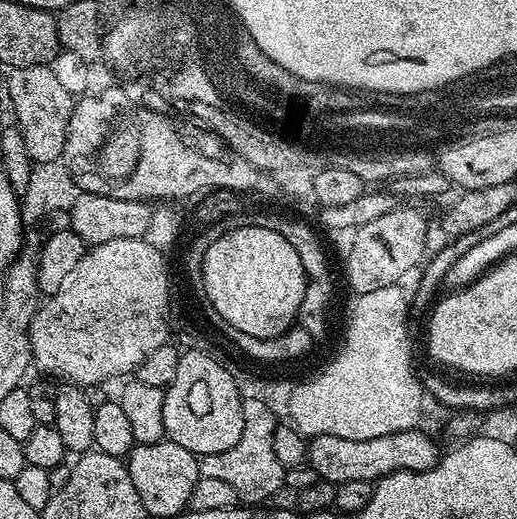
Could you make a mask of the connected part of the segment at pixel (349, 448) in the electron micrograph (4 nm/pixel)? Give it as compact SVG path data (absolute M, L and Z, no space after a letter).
M422 428L392 432L388 436L378 436L376 440L344 440L344 436L316 436L308 442L308 465L323 482L347 482L364 480L377 483L379 478L387 478L398 470L420 472L437 466L440 449L422 431Z

